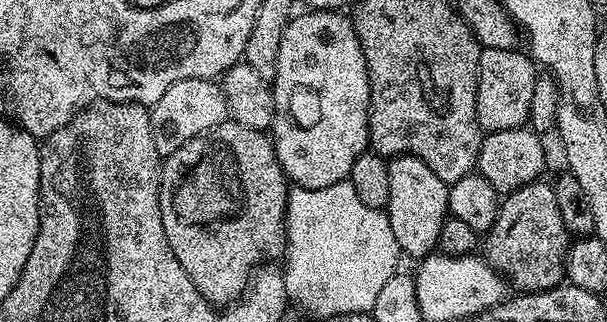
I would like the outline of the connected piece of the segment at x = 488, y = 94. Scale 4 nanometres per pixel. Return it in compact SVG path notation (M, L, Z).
M484 48L477 66L477 120L482 132L526 126L538 77L538 64L524 50Z

